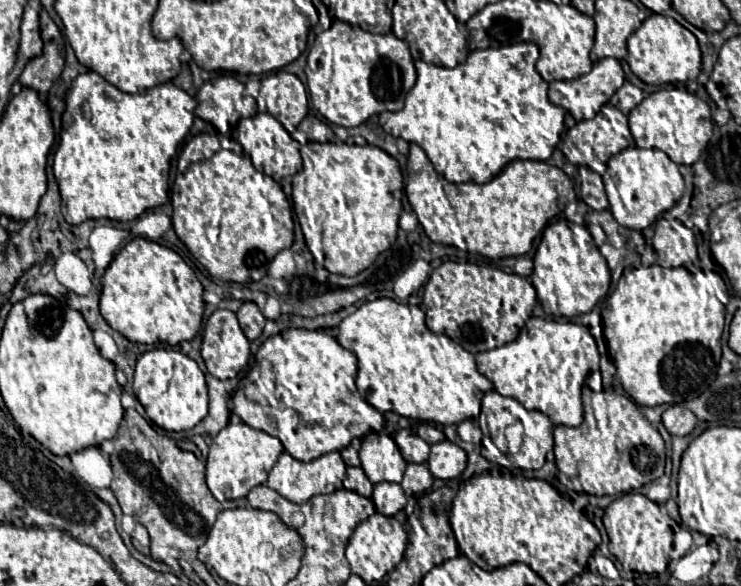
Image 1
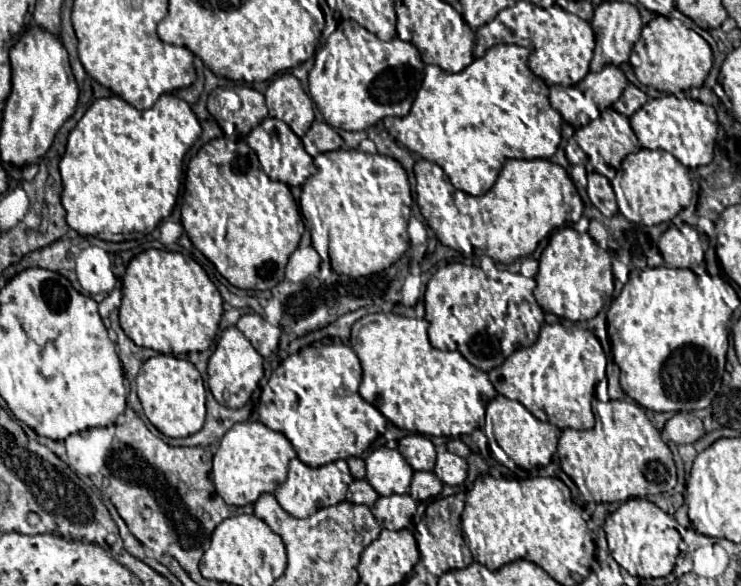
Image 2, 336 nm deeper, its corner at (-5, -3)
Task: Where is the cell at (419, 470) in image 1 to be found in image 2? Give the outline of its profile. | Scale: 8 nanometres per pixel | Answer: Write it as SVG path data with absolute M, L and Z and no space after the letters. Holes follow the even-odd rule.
M414 472L412 478L412 494L418 500L426 500L426 498L434 498L442 492L442 482L432 474L432 472Z

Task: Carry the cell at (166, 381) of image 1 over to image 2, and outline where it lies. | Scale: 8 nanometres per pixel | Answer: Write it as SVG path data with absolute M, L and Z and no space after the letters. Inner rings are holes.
M159 353L148 358L138 372L138 398L146 418L164 436L184 438L196 434L206 418L206 388L200 372L187 359Z

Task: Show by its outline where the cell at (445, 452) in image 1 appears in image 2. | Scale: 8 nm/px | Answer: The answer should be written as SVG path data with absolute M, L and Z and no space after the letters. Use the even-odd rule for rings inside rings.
M442 450L442 452L438 452L434 474L448 486L460 486L466 480L468 464L464 458L460 458L448 450Z

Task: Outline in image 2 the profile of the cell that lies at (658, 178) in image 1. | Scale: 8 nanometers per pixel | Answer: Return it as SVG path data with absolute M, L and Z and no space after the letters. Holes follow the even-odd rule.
M640 150L626 156L611 184L619 212L629 221L645 226L671 221L694 195L688 168L664 150Z

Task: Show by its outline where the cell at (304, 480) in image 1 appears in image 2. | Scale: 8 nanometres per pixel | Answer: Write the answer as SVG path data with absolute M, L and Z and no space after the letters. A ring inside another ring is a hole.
M294 458L294 460L290 460L288 480L276 488L274 496L290 516L308 518L320 508L340 504L346 498L350 482L352 482L352 474L348 470L346 460L336 460L336 462L330 462L330 464L320 466L320 468L310 468L302 460Z

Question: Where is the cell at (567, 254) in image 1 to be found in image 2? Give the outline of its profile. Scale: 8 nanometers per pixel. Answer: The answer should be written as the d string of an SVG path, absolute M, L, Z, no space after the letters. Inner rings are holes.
M574 228L556 230L538 261L538 286L534 290L534 296L544 312L548 310L572 322L590 320L606 302L612 300L614 276L610 254L602 250L588 234L578 234Z

